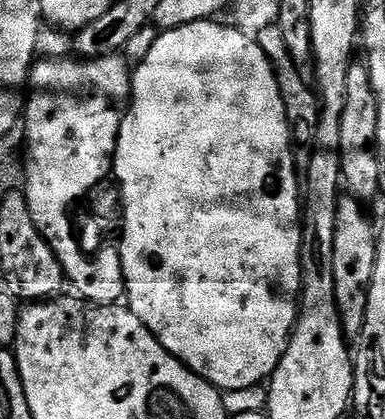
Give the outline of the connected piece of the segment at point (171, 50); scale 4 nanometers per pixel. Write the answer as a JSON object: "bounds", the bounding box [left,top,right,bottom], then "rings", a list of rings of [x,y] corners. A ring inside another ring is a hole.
{"bounds":[113,19,304,389],"rings":[[[216,19],[195,21],[180,25],[178,28],[165,30],[153,43],[144,61],[135,68],[132,81],[132,100],[124,114],[116,155],[113,157],[113,178],[120,181],[118,199],[124,205],[124,227],[119,246],[121,267],[125,280],[130,282],[130,289],[148,296],[144,301],[142,315],[148,320],[152,334],[160,340],[160,345],[179,362],[196,369],[215,388],[252,389],[255,385],[263,386],[283,359],[288,347],[288,340],[296,327],[298,316],[298,274],[304,268],[302,247],[304,245],[304,205],[302,202],[302,177],[296,174],[296,157],[292,154],[294,146],[294,129],[288,117],[288,108],[278,85],[276,68],[272,64],[259,40],[248,38],[243,29],[231,25],[222,25]],[[138,253],[144,253],[144,265]]]}

